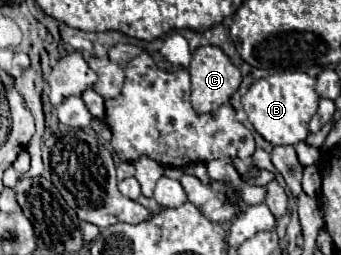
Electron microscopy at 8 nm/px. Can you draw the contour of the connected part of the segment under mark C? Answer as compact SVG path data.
M214 45L198 47L188 71L192 75L192 107L198 115L210 113L228 103L242 81L240 69L220 47Z

